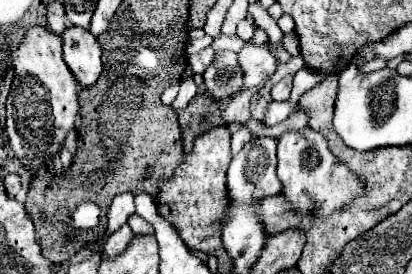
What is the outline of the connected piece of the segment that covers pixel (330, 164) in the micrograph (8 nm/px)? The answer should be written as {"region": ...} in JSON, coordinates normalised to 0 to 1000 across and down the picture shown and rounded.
{"region":[[[748,460],[718,482],[699,474],[675,504],[675,650],[689,679],[684,708],[694,730],[728,774],[757,766],[772,796],[801,788],[883,701],[874,657],[835,599],[825,599],[820,577],[811,577],[796,540],[796,511]]]}

